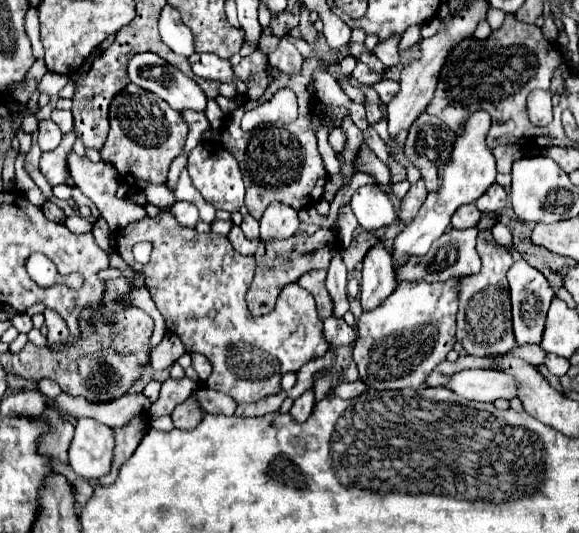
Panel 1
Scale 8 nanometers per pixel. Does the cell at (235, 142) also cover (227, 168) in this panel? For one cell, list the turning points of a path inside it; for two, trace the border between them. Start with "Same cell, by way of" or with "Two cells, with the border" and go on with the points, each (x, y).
Two cells, with the border (221, 142), (239, 164), (245, 184), (245, 205)

